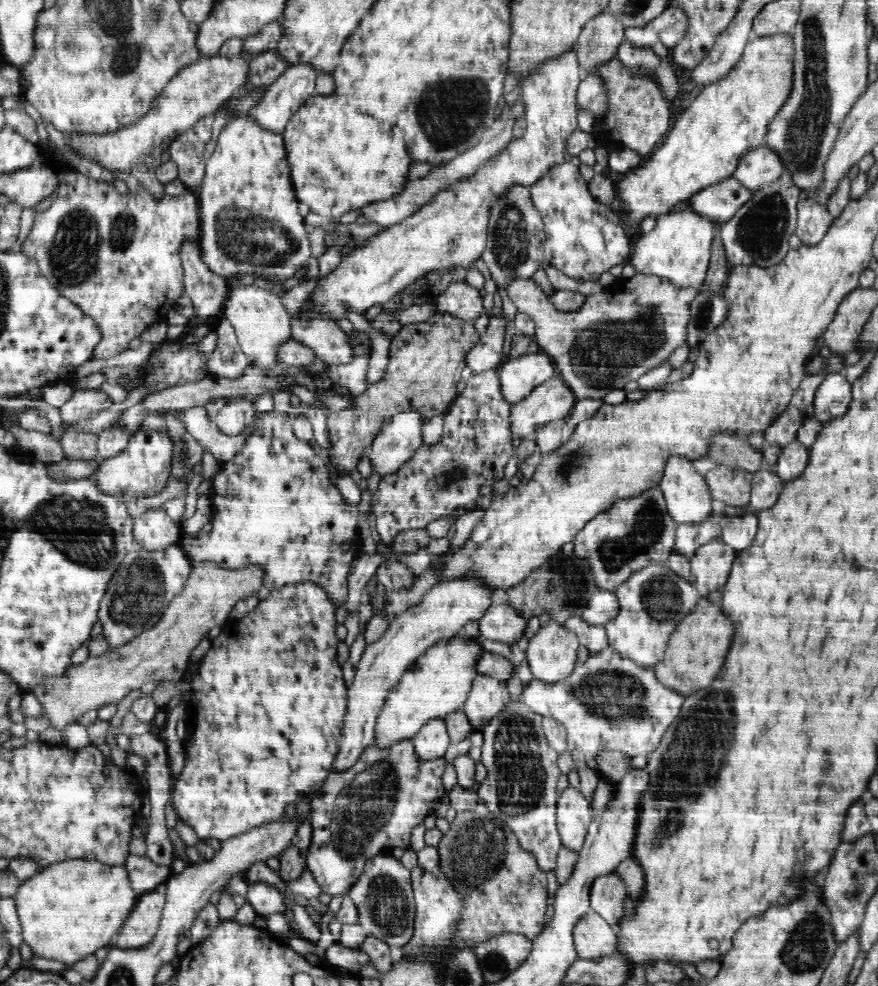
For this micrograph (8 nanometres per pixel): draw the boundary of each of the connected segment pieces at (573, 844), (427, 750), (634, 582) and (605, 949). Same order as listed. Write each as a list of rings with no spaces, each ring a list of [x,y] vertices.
[[[566,788],[557,801],[557,829],[562,846],[579,852],[593,820],[590,804],[576,788]]]
[[[431,719],[414,736],[415,751],[426,759],[444,757],[450,742],[445,719]]]
[[[656,561],[637,569],[612,592],[617,600],[617,614],[604,624],[609,646],[620,653],[621,658],[632,660],[640,667],[656,666],[662,661],[670,635],[702,597],[686,577],[674,572],[665,562]]]
[[[588,911],[575,925],[574,943],[580,959],[597,959],[616,952],[618,932],[596,911]]]

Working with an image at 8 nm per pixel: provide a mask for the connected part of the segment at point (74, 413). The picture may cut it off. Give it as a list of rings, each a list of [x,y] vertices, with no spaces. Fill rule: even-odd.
[[[101,389],[74,390],[70,400],[59,408],[61,420],[68,426],[79,419],[88,420],[106,410],[111,403]]]

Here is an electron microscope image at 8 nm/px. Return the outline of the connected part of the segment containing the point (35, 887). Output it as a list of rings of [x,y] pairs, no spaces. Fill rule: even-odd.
[[[65,860],[44,864],[42,872],[35,872],[20,882],[13,896],[23,926],[23,941],[30,946],[34,956],[74,964],[98,948],[114,946],[123,924],[138,904],[138,894],[132,890],[124,864],[108,865],[98,860]]]

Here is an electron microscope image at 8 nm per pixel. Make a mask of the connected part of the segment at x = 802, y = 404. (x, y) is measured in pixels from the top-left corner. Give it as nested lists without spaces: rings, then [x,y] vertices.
[[[826,371],[808,373],[802,377],[799,387],[792,395],[786,410],[776,418],[774,424],[764,430],[764,442],[777,442],[784,447],[789,442],[797,440],[798,429],[808,420],[814,419],[814,398],[816,390],[824,378]]]

